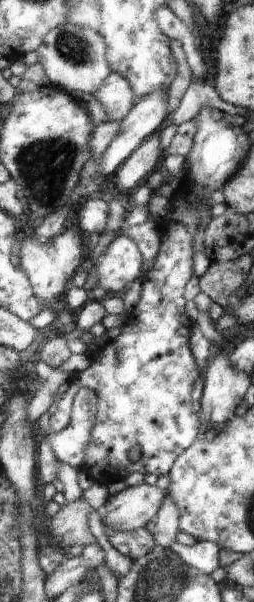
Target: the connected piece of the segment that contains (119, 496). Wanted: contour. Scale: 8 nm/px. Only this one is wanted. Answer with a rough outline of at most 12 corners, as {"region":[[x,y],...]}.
{"region":[[146,482],[98,508],[105,529],[136,531],[157,516],[166,492]]}

